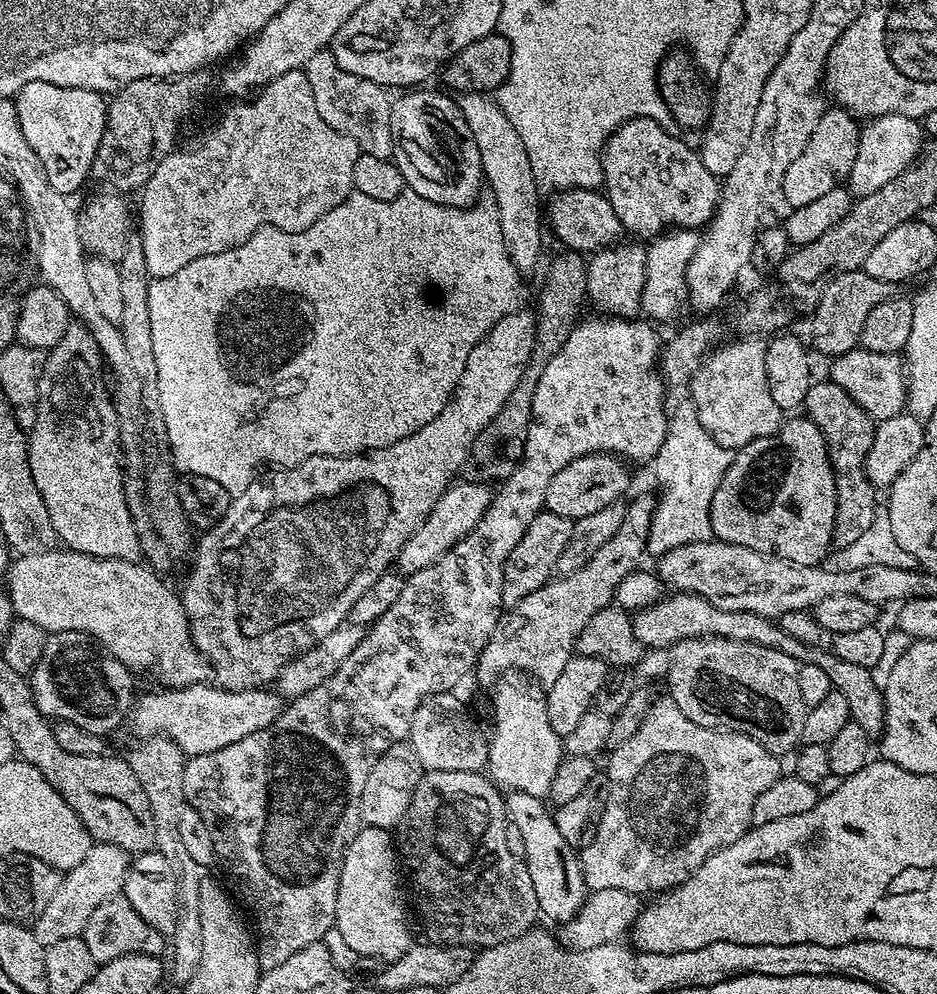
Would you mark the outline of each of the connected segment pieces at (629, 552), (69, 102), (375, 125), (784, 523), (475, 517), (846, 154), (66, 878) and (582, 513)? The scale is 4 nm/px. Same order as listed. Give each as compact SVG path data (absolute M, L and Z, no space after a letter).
M640 496L636 501L631 501L622 526L618 526L618 534L614 534L614 538L610 538L610 542L606 542L606 546L602 546L602 550L598 550L598 554L594 554L594 558L590 558L590 562L586 562L582 570L569 576L549 580L545 587L534 590L534 594L528 594L509 610L503 611L495 624L494 632L488 636L480 652L479 665L496 672L495 674L503 674L511 667L530 673L532 671L532 636L552 636L552 640L548 640L548 648L552 648L552 652L564 652L568 644L576 647L576 640L582 634L586 622L590 622L590 618L594 618L598 610L609 607L616 599L616 591L622 580L641 567L640 559L648 552L648 535L654 509L656 509L656 500L653 497Z
M30 82L22 86L22 90L14 97L18 122L22 126L22 134L26 134L26 142L34 146L34 154L42 162L46 170L46 178L50 178L50 186L54 190L65 194L73 194L89 179L94 154L98 150L98 142L102 138L104 129L104 113L106 100L99 92L92 92L89 88L67 88L54 86L50 82Z
M328 50L314 54L314 58L310 58L306 66L306 71L310 90L314 94L314 106L318 106L322 122L354 138L354 142L360 145L361 153L374 154L374 158L392 160L394 156L394 141L390 130L392 100L384 85L375 84L366 78L358 78L358 74L342 70L342 66L336 64L335 58Z
M807 418L785 419L772 436L752 440L739 449L718 490L714 490L710 518L713 537L738 546L750 546L750 550L789 560L791 564L819 565L828 548L833 547L832 531L836 525L836 487L822 430Z
M453 483L442 494L442 498L434 502L434 510L430 510L422 526L418 526L414 534L410 534L406 546L402 546L395 567L405 577L414 575L418 570L426 570L426 566L438 562L438 558L442 558L442 554L449 552L462 538L466 538L466 534L470 534L470 530L478 526L482 514L486 514L494 495L493 489L488 489L484 484L460 483Z
M832 106L824 111L818 126L814 126L814 134L810 134L806 142L806 150L802 150L802 154L798 154L794 162L790 162L784 175L782 197L784 196L789 209L806 206L806 202L818 202L818 198L837 188L841 182L847 181L854 166L854 157L858 155L861 131L857 117L843 108Z
M93 843L91 850L78 862L78 866L67 869L60 877L60 885L54 898L38 914L31 925L32 933L44 948L54 946L54 942L62 942L62 938L80 936L86 922L90 922L90 914L102 906L112 896L119 896L124 890L124 879L130 863L129 853L113 844Z
M607 452L574 458L574 462L562 466L562 470L550 478L550 486L546 486L544 507L547 511L558 514L558 518L573 522L586 518L586 514L594 514L625 495L623 492L628 488L627 467L629 465L621 457Z

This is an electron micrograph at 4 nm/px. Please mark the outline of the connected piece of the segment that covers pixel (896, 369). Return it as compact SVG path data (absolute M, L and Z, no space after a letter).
M859 346L851 348L846 354L835 357L831 361L832 373L830 379L833 384L842 386L862 410L879 422L886 418L894 418L905 411L908 402L908 382L906 368L899 355L878 354L874 350L866 350Z

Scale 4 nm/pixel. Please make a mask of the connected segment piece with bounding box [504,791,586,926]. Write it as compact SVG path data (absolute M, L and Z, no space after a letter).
M509 791L504 796L504 806L508 810L509 825L514 829L515 835L516 832L520 835L519 851L530 874L530 882L534 882L534 898L538 900L540 916L553 920L553 925L556 926L566 923L574 918L586 899L584 875L580 869L577 849L570 847L566 838L558 834L556 817L541 797Z

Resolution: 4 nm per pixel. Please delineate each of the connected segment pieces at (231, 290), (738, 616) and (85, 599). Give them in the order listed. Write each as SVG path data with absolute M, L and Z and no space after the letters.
M405 190L401 196L394 198L390 202L378 202L374 198L366 198L366 194L353 191L338 206L334 206L322 218L318 218L306 230L301 232L284 232L279 226L262 226L242 246L226 250L222 254L210 254L200 256L197 260L191 260L189 264L184 264L174 274L163 276L157 280L152 280L149 286L149 308L151 337L154 344L154 357L158 364L158 385L162 398L162 411L165 414L166 430L169 432L169 445L172 447L173 461L176 463L177 473L202 474L206 478L214 478L214 482L219 482L221 486L226 486L226 490L233 498L240 496L249 488L252 481L256 479L258 470L267 460L277 460L277 465L291 466L301 464L311 456L334 456L338 450L371 450L374 448L385 448L410 434L414 434L426 422L430 422L432 416L436 416L444 409L444 405L451 398L453 390L456 389L458 378L466 366L466 358L470 350L478 343L488 331L497 324L503 316L517 307L516 291L520 288L521 273L512 265L512 260L504 248L504 239L498 226L498 214L495 203L477 203L475 206L467 208L447 208L441 204L430 202L422 198L419 194L411 190Z
M676 592L665 595L658 603L635 613L632 616L632 629L645 649L667 650L673 644L690 638L725 636L738 642L777 648L782 650L782 654L790 654L797 662L822 666L822 670L826 670L826 674L830 676L833 689L846 698L851 723L862 726L869 738L879 738L884 734L884 694L882 688L874 682L872 669L842 662L842 658L838 658L831 650L802 646L802 642L798 642L798 638L790 638L790 634L786 634L786 630L782 630L775 619L749 612L727 612L690 592Z
M37 550L27 554L20 554L11 561L6 583L8 586L8 596L12 599L12 611L19 619L29 620L35 625L45 629L48 634L65 634L64 632L85 632L88 636L93 636L97 640L95 643L99 645L105 653L109 652L114 659L123 667L129 670L137 670L136 668L153 668L160 675L161 685L173 688L189 688L191 684L202 684L209 679L210 665L204 659L204 655L196 648L196 644L192 640L192 631L188 625L188 616L184 613L184 602L179 595L176 596L163 584L161 577L157 575L152 568L145 566L143 563L134 560L103 560L97 556L87 556L81 552L73 552L71 550L63 550L64 552L43 552Z

